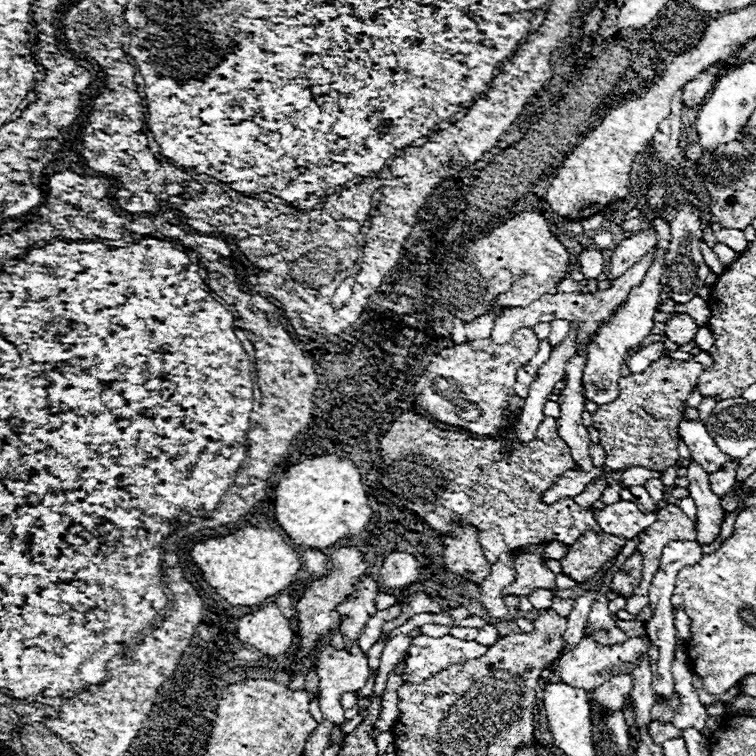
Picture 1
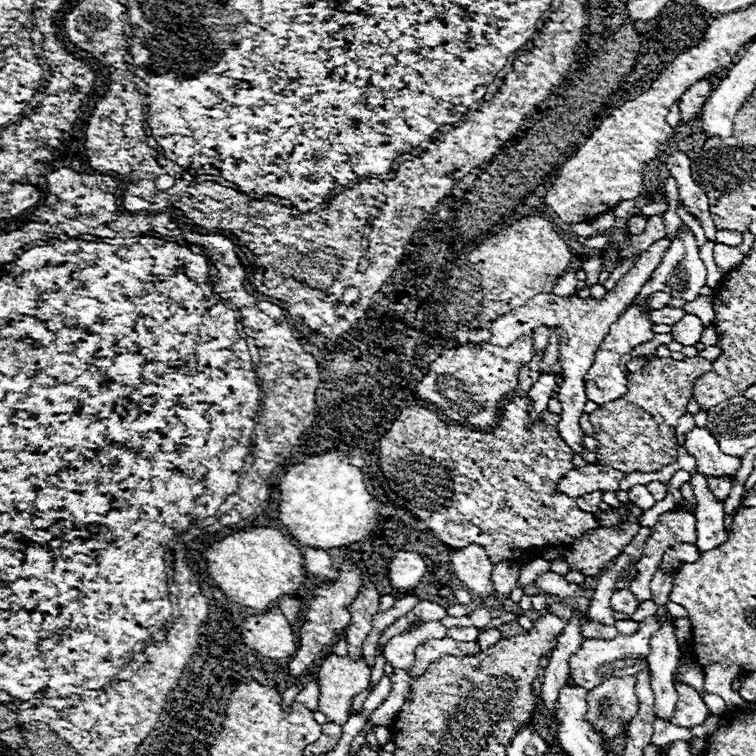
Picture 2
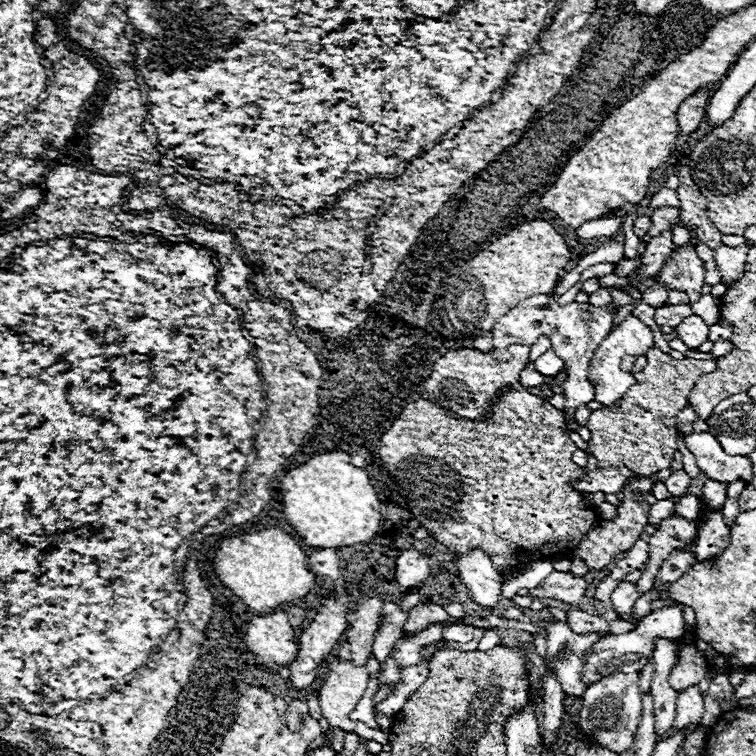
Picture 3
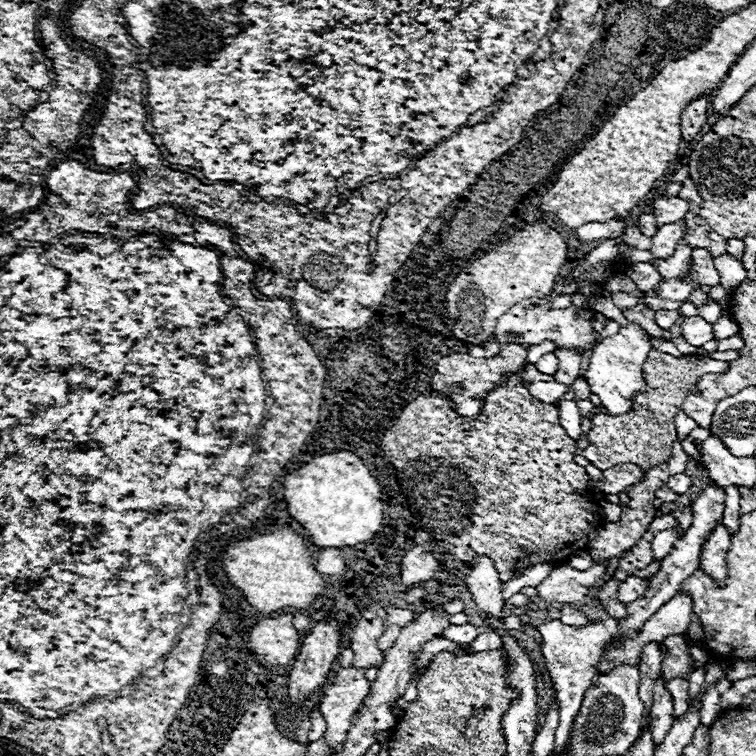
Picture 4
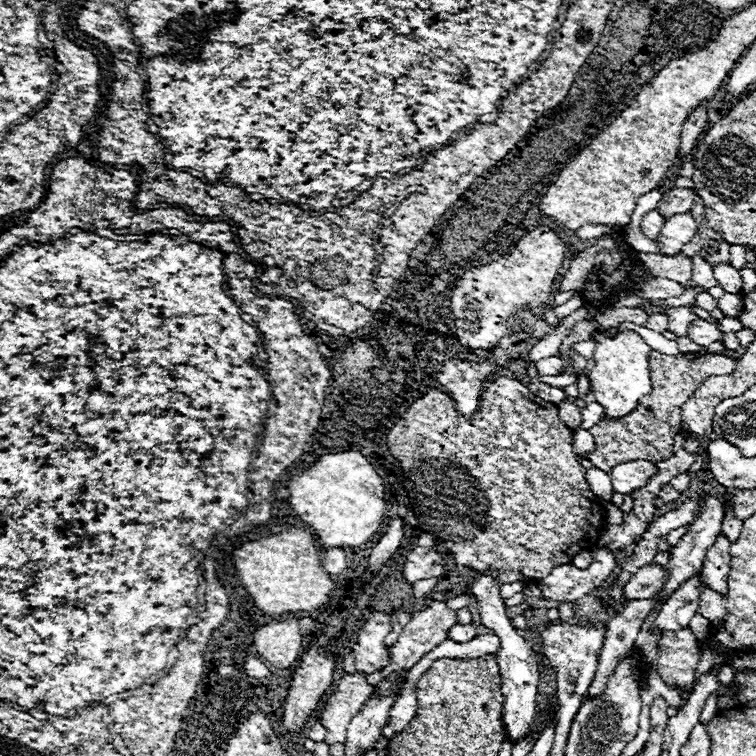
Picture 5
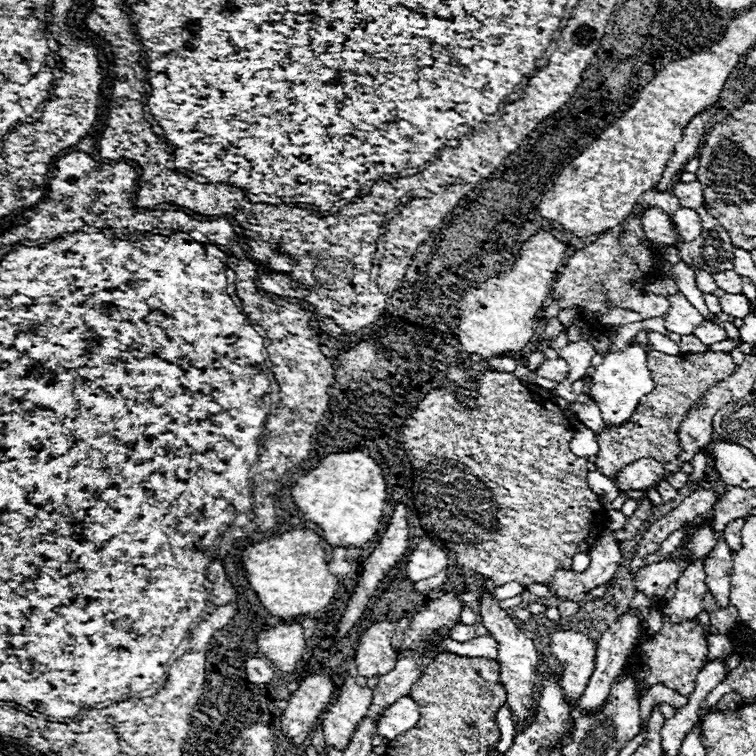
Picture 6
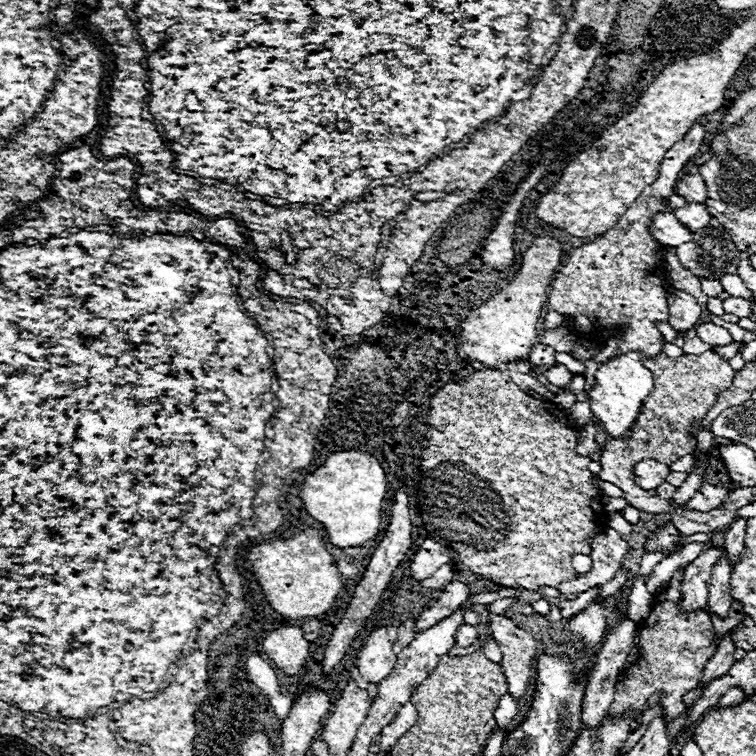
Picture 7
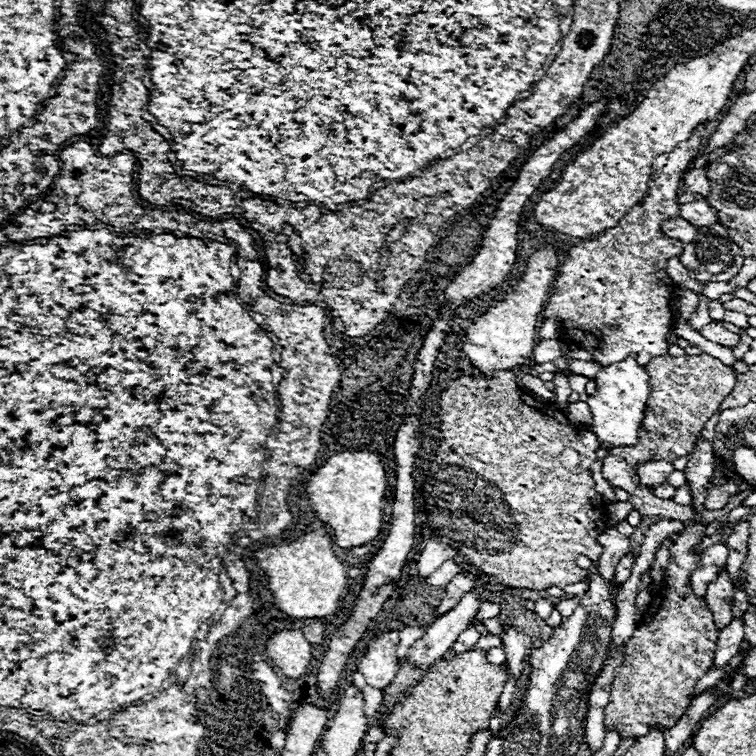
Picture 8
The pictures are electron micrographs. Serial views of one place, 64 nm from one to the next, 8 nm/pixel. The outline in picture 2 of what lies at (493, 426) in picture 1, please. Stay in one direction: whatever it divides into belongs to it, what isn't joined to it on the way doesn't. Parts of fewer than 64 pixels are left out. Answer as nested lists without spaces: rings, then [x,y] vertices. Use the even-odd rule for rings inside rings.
[[[524,334],[514,340],[510,346],[500,348],[490,342],[484,344],[466,344],[458,348],[444,350],[428,368],[428,374],[416,386],[416,396],[426,404],[440,410],[450,420],[472,426],[478,430],[490,430],[500,420],[502,400],[514,392],[518,384],[518,368],[530,362],[534,356],[532,334]]]

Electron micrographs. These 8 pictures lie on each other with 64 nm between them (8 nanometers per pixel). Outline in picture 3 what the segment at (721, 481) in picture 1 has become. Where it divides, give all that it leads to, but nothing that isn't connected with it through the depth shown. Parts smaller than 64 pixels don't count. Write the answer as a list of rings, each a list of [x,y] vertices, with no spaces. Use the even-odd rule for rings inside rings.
[[[708,480],[702,488],[702,496],[704,496],[704,502],[710,506],[710,508],[722,508],[724,500],[726,500],[726,488],[728,484],[720,484],[716,480]]]

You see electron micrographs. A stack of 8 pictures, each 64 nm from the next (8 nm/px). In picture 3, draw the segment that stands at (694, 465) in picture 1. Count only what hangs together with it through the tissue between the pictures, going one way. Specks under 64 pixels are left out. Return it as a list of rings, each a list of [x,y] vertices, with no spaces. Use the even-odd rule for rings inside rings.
[[[706,510],[698,520],[698,538],[696,538],[696,558],[708,560],[720,554],[730,540],[730,528],[724,522],[722,510]]]

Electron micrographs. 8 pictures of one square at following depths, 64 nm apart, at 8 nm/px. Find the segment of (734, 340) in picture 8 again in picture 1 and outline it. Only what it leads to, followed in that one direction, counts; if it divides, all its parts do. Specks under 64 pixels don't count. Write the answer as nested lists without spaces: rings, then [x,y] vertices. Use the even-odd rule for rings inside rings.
[[[678,314],[678,316],[672,316],[666,324],[666,338],[678,346],[686,344],[686,342],[692,342],[694,340],[694,334],[698,330],[698,326],[694,324],[694,320],[688,316],[688,314]]]

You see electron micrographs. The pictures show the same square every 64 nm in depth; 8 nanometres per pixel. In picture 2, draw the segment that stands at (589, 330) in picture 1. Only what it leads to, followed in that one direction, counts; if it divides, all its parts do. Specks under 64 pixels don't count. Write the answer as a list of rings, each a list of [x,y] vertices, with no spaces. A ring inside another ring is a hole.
[[[662,238],[656,244],[652,244],[652,248],[648,248],[648,252],[642,252],[638,262],[626,272],[624,278],[620,278],[614,286],[614,290],[606,292],[604,298],[594,300],[594,298],[580,298],[580,296],[556,296],[556,294],[540,294],[534,296],[532,300],[528,300],[524,306],[502,314],[500,318],[496,318],[490,326],[490,342],[496,346],[508,346],[512,344],[512,340],[516,340],[518,336],[526,334],[526,332],[534,332],[538,326],[548,326],[552,328],[554,324],[560,324],[564,334],[560,340],[560,360],[562,360],[562,386],[558,388],[558,400],[562,404],[562,414],[560,414],[560,422],[558,422],[558,432],[560,436],[564,436],[564,442],[574,450],[574,454],[584,456],[584,432],[580,428],[580,416],[584,412],[584,404],[588,402],[586,398],[586,384],[584,384],[584,374],[590,368],[592,360],[594,360],[594,352],[600,344],[600,340],[608,334],[610,324],[620,316],[620,312],[636,298],[636,294],[640,292],[640,288],[646,284],[646,280],[650,278],[650,274],[658,268],[664,250],[668,250],[670,240]]]

